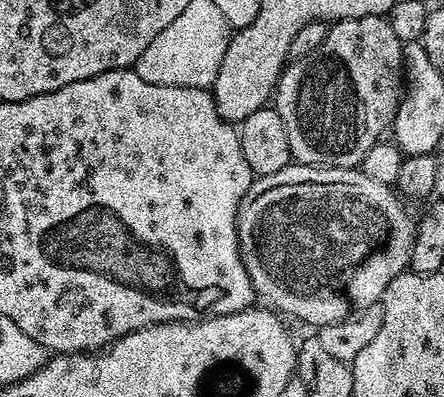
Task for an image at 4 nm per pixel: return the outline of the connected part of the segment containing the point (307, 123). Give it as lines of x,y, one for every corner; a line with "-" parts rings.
365,16
364,18
352,18
340,20
329,25
324,42
314,55
309,57
306,73
302,76
303,61
298,58
291,59
282,69
282,76
278,80
276,89
276,107
280,118
284,118
284,130
288,130
288,146
290,155
299,164
316,164
324,168
358,168
363,158
372,150
372,146
387,135
388,129
393,125
394,116
398,112
398,101
404,95
404,45
396,33
392,31
389,19
381,16

